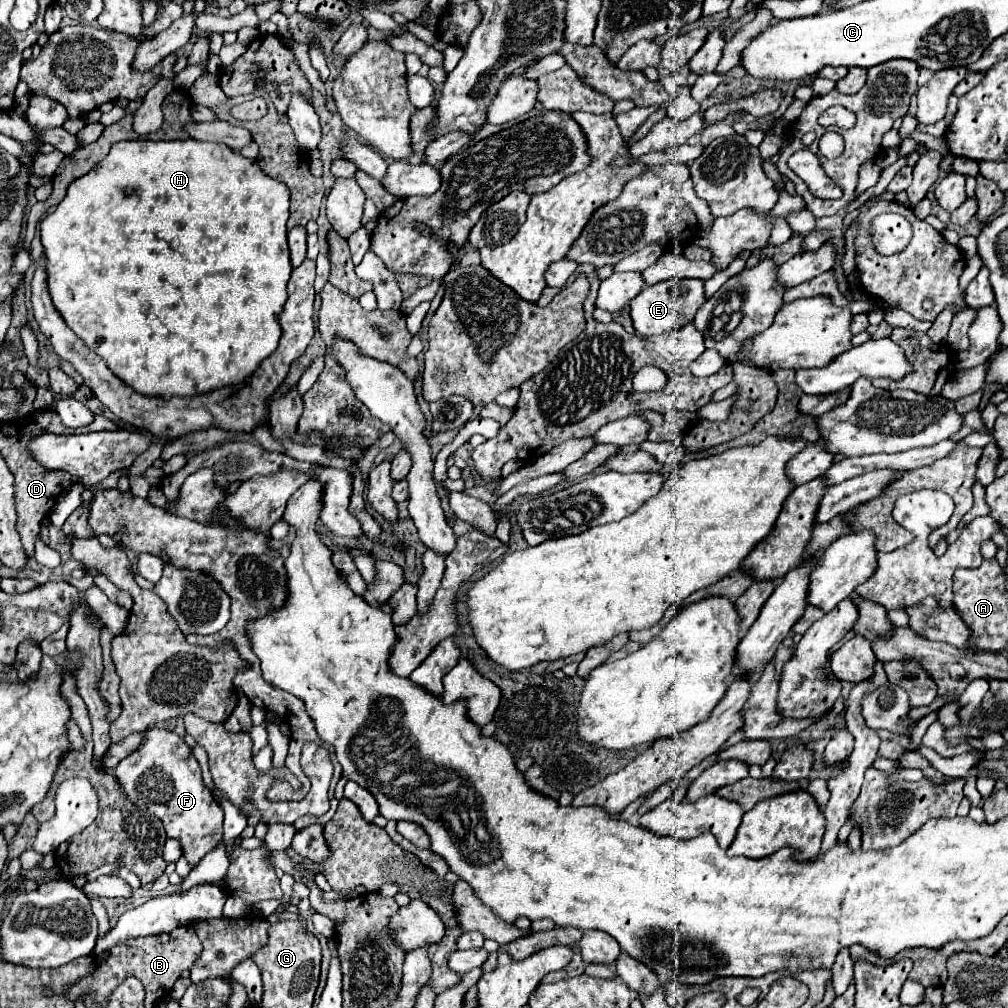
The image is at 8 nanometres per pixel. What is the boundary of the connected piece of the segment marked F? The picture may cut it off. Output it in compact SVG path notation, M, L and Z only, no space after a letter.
M149 729L143 733L145 745L125 757L115 767L115 777L129 801L159 817L165 825L167 837L181 843L183 855L191 865L209 853L223 835L223 809L217 805L213 793L205 787L201 767L187 743L165 729Z

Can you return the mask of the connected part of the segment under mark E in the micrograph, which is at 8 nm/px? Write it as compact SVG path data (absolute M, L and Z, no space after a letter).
M669 279L657 285L645 287L633 301L631 301L631 319L633 327L639 335L661 335L667 331L675 331L693 321L697 309L705 305L705 281L701 279Z

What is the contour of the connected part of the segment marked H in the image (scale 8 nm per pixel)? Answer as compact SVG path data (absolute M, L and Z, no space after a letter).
M137 139L137 141L121 141L117 145L113 145L113 149L109 151L109 155L95 167L91 169L87 175L79 177L69 189L65 199L57 205L57 209L53 213L49 213L43 221L41 221L41 243L45 249L45 259L47 259L47 289L49 295L53 299L55 309L59 311L59 315L63 317L63 321L67 323L67 327L81 339L85 341L85 345L89 345L89 349L95 349L95 353L99 357L105 359L105 363L109 365L111 373L117 373L117 377L121 377L121 381L125 381L127 385L131 385L133 389L137 389L137 393L145 393L149 397L195 397L201 393L211 393L213 389L223 389L225 385L237 385L237 381L245 381L245 377L249 377L249 373L253 373L253 369L257 369L257 365L261 365L261 361L273 353L273 349L277 349L277 341L281 337L281 325L277 325L277 313L281 313L283 305L285 305L285 297L287 297L287 289L285 285L289 283L289 275L291 275L291 259L289 247L287 247L287 217L289 217L289 189L285 183L269 179L255 161L245 159L241 153L233 153L227 145L221 143L201 143L195 139L185 139L185 141L147 141L147 139Z

